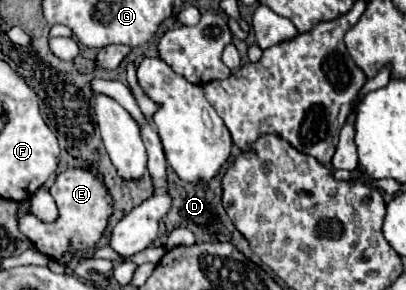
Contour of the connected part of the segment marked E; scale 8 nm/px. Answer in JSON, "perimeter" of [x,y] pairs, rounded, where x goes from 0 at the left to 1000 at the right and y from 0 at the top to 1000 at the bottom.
{"perimeter":[[[212,566],[207,579],[167,579],[163,593],[153,593],[138,634],[123,648],[123,662],[138,690],[148,745],[133,766],[113,772],[94,759],[79,731],[69,731],[49,752],[49,800],[84,841],[94,869],[103,869],[128,897],[158,903],[163,883],[187,869],[212,869],[251,821],[266,759],[276,745],[281,697],[251,628],[251,607],[222,566]]]}

